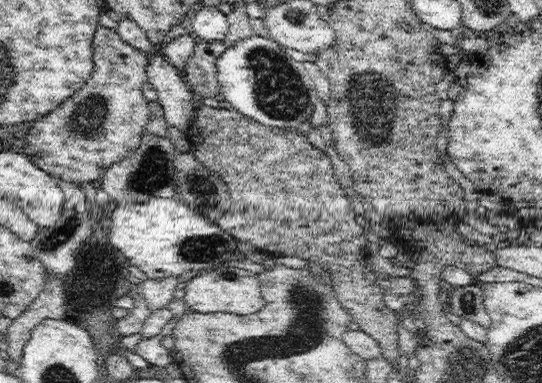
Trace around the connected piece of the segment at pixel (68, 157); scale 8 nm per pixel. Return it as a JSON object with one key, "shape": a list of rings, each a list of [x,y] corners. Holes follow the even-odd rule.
{"shape":[[[101,26],[93,35],[92,45],[94,67],[91,78],[88,78],[74,95],[66,98],[56,109],[35,119],[31,128],[23,135],[25,136],[23,152],[33,165],[57,181],[71,182],[79,186],[84,182],[99,181],[113,164],[134,156],[142,144],[145,124],[150,117],[149,102],[142,93],[143,83],[148,80],[145,67],[149,53],[138,52],[136,48],[129,46],[115,29]],[[38,153],[45,153],[45,158],[37,156]]]}

